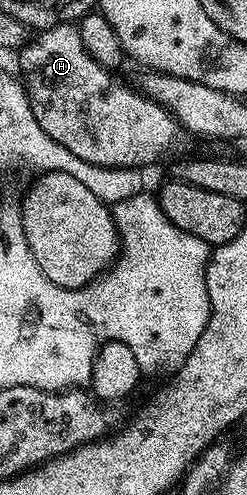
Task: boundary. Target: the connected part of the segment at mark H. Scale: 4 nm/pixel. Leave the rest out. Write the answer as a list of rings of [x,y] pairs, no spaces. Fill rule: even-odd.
[[[56,23],[54,27],[38,30],[20,48],[20,55],[21,71],[25,74],[23,86],[29,97],[31,112],[40,128],[48,137],[54,138],[71,153],[75,153],[76,157],[93,166],[148,169],[152,163],[179,150],[181,142],[187,138],[186,132],[170,111],[148,99],[130,84],[129,88],[127,84],[113,79],[114,72],[110,68],[99,65],[99,61],[91,58],[87,49],[83,49],[83,41],[73,23]]]

